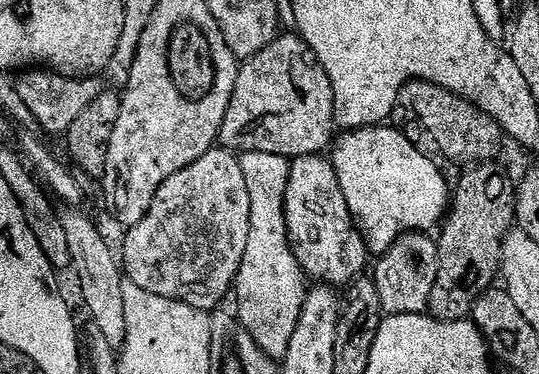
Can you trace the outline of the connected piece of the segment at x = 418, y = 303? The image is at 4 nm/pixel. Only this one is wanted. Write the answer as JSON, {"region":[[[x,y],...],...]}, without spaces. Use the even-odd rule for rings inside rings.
{"region":[[[425,231],[403,233],[389,249],[376,258],[377,266],[373,269],[373,285],[377,288],[376,300],[381,302],[382,310],[386,314],[402,313],[425,313],[431,299],[431,287],[435,287],[435,275],[437,274],[437,241],[429,238],[430,234]]]}

